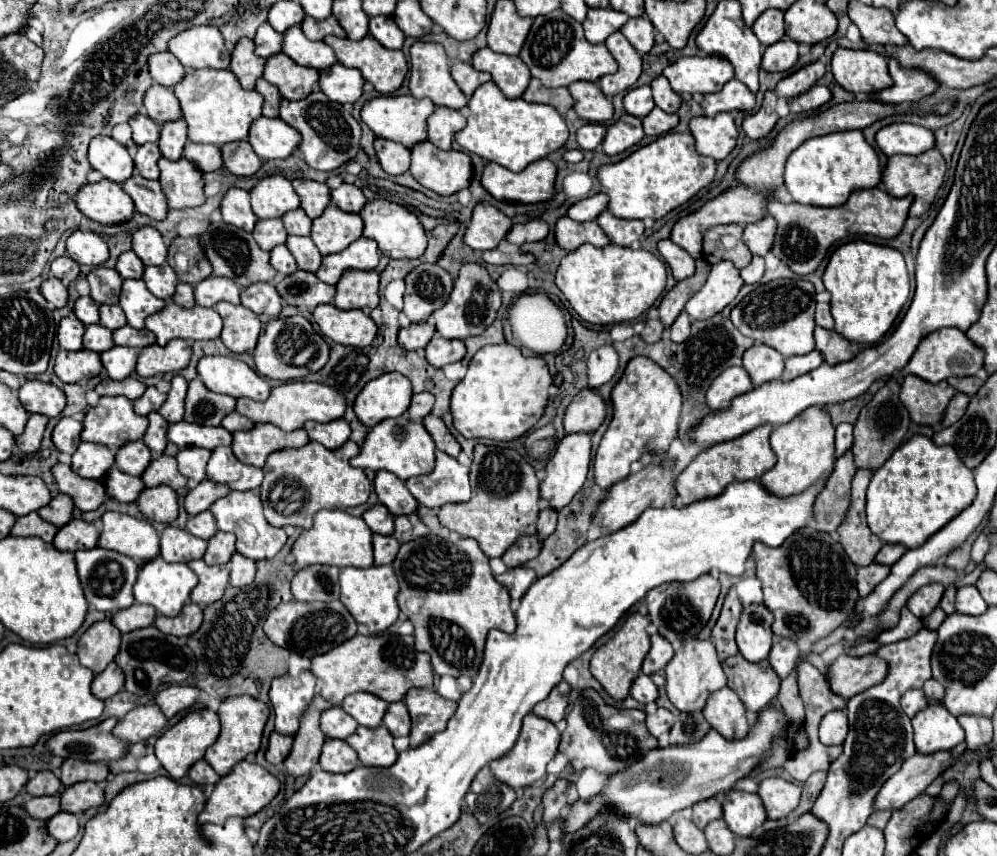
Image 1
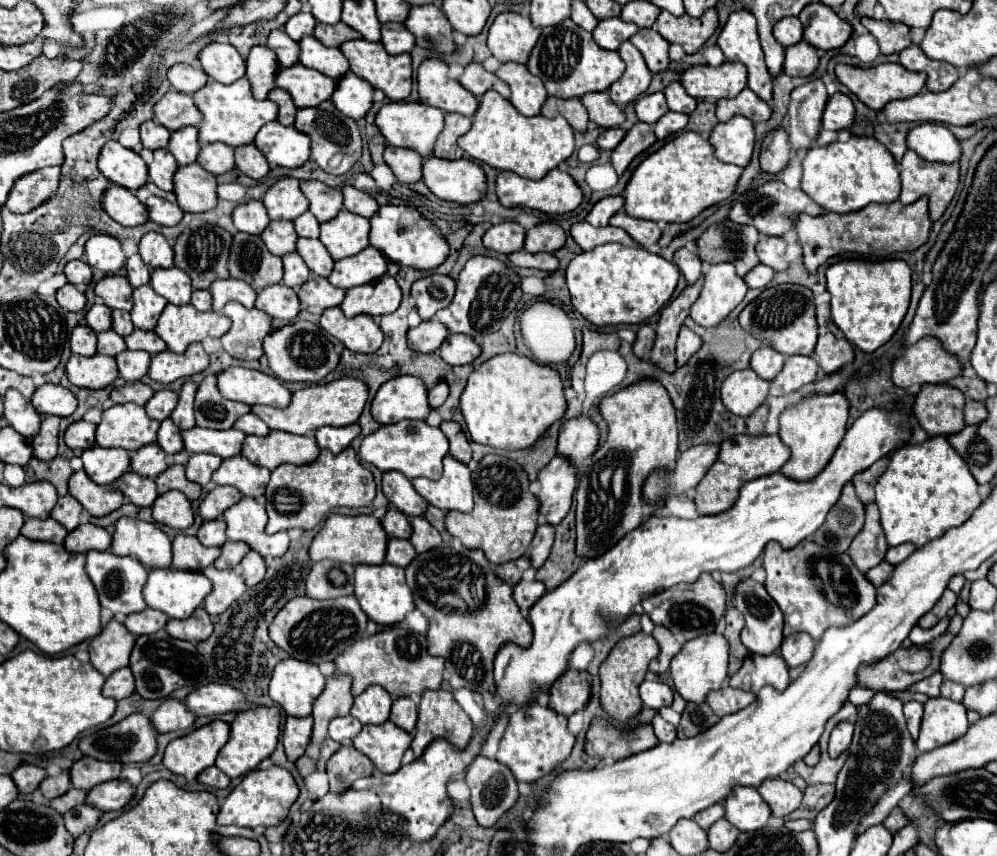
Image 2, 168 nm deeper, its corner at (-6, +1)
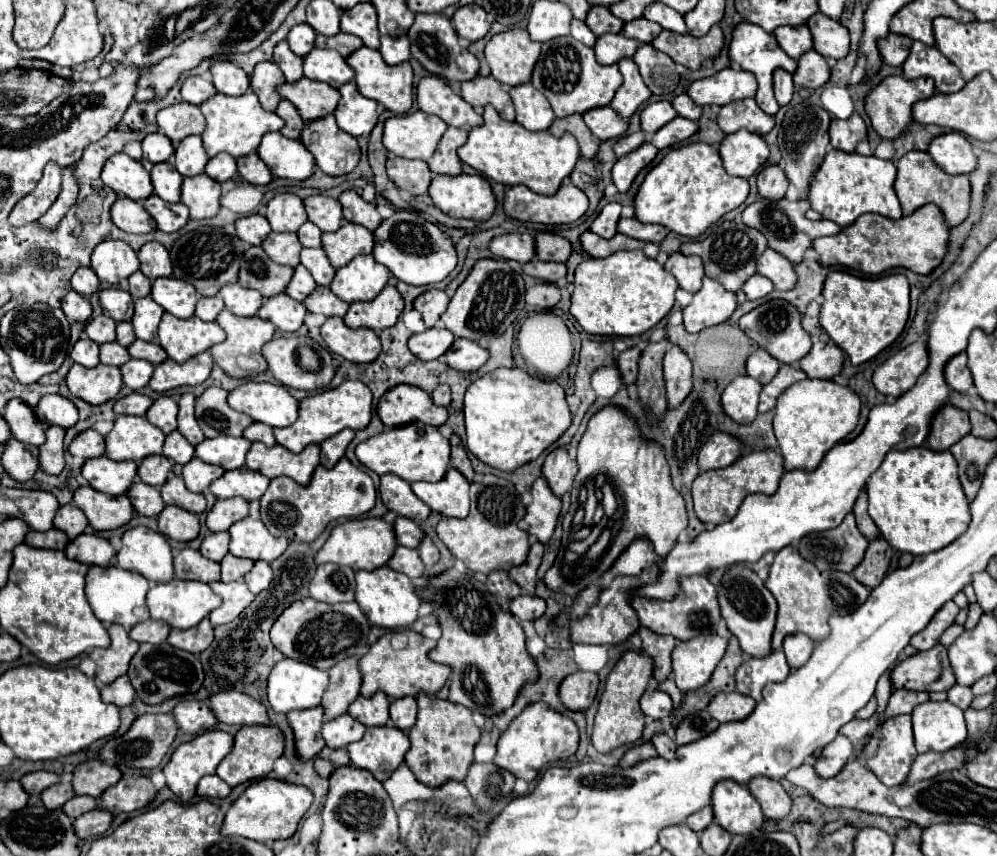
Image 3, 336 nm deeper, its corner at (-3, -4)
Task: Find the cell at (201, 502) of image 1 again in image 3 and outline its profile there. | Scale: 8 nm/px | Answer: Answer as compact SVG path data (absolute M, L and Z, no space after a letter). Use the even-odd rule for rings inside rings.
M228 498L228 500L218 500L214 508L208 512L208 528L212 532L224 532L228 530L234 522L244 520L248 516L248 502L244 498Z

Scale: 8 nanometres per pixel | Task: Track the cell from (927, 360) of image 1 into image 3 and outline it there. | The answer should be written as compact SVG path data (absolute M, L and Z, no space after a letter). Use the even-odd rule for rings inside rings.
M914 342L888 358L872 376L872 384L884 396L898 398L908 392L916 378L928 368L928 352L924 342Z

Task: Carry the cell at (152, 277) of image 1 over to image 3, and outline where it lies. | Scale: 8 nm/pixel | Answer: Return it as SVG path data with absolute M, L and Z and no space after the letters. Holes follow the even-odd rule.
M156 278L150 296L156 300L156 304L160 304L168 314L176 318L194 316L196 302L200 298L192 284L176 278Z

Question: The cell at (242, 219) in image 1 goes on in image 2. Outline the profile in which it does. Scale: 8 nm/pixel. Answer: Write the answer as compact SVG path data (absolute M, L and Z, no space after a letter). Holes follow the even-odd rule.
M251 199L247 203L241 203L233 209L233 223L237 231L261 235L263 229L269 225L269 217L265 211L265 205L257 199Z

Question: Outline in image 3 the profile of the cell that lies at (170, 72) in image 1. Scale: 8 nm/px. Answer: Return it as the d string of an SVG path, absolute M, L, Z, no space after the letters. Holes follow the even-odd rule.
M188 76L182 84L182 98L188 104L196 104L200 106L202 102L206 102L208 98L212 98L216 94L216 88L212 82L208 82L202 76Z

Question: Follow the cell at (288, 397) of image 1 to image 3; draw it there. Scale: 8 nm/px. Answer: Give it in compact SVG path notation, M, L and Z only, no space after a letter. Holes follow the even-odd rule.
M346 380L338 388L308 396L300 402L300 416L288 428L274 428L276 442L286 450L298 454L308 444L322 444L326 438L338 434L344 428L364 430L372 420L372 392L358 380Z

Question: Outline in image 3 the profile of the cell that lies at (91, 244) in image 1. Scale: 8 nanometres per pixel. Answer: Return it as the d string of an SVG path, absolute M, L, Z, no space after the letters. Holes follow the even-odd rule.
M104 240L92 252L92 270L100 280L118 284L138 270L138 258L126 242Z

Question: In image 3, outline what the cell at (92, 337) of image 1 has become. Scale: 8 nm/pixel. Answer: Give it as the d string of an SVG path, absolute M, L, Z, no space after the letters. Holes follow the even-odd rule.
M108 342L100 346L100 362L102 364L110 364L110 366L122 366L130 360L130 354L124 346L120 346L118 342Z

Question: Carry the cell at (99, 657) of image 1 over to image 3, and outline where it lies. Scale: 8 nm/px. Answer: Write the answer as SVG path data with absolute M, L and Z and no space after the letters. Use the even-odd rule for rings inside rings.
M112 626L110 630L112 644L108 648L94 648L90 658L96 662L96 678L104 684L114 682L118 676L128 672L132 656L138 652L138 642L134 642L122 626Z

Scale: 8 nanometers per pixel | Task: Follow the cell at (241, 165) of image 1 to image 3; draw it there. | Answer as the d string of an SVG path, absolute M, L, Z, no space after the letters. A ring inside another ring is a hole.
M248 154L244 158L238 158L236 162L238 162L238 172L246 182L254 186L266 186L272 180L268 166L256 154Z

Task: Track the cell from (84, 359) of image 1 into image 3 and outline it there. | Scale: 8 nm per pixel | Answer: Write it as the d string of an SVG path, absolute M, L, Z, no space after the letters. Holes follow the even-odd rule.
M74 364L66 376L66 384L76 398L92 406L100 406L118 396L122 388L122 374L116 366L98 364L96 368L84 368Z

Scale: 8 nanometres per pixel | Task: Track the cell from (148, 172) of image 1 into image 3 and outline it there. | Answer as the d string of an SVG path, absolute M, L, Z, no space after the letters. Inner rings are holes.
M164 162L164 164L156 164L150 172L152 176L152 184L154 184L154 192L156 196L160 196L164 202L176 204L180 202L180 186L182 186L182 174L174 168L172 162Z

